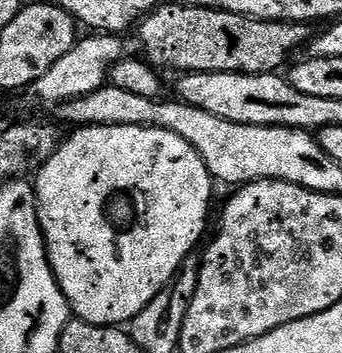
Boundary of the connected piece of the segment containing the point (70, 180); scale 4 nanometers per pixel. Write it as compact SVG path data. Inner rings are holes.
M89 124L69 132L72 133L69 136L67 133L60 149L40 167L39 172L34 176L36 209L40 219L40 228L44 232L44 246L48 250L48 261L62 294L68 300L69 309L79 319L91 324L124 326L131 322L139 312L146 310L146 306L150 306L150 302L154 302L156 295L176 277L176 273L180 271L185 260L195 253L192 251L196 247L198 247L197 249L201 247L202 241L205 239L204 231L208 228L208 211L212 208L214 181L212 175L208 173L206 162L202 162L198 150L194 150L194 146L190 146L190 142L186 142L186 138L178 138L178 134L174 134L170 130L147 128L146 126Z

